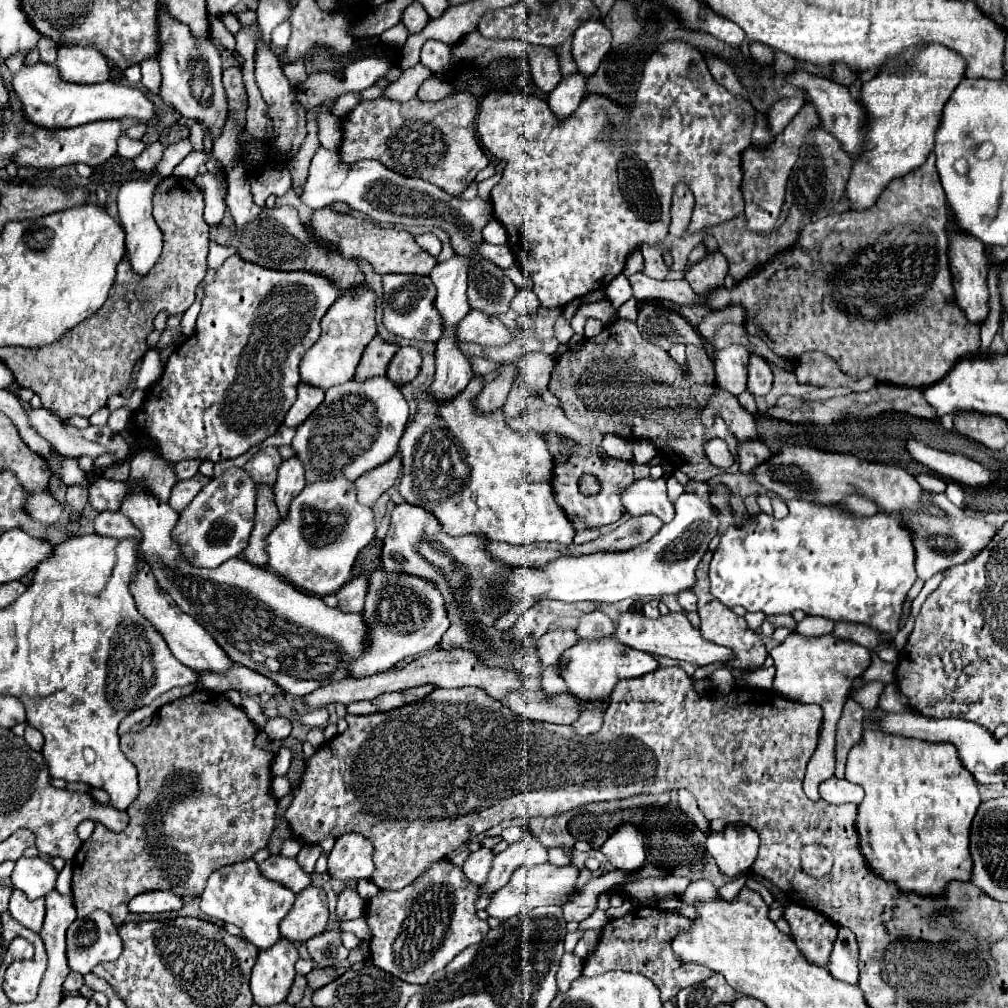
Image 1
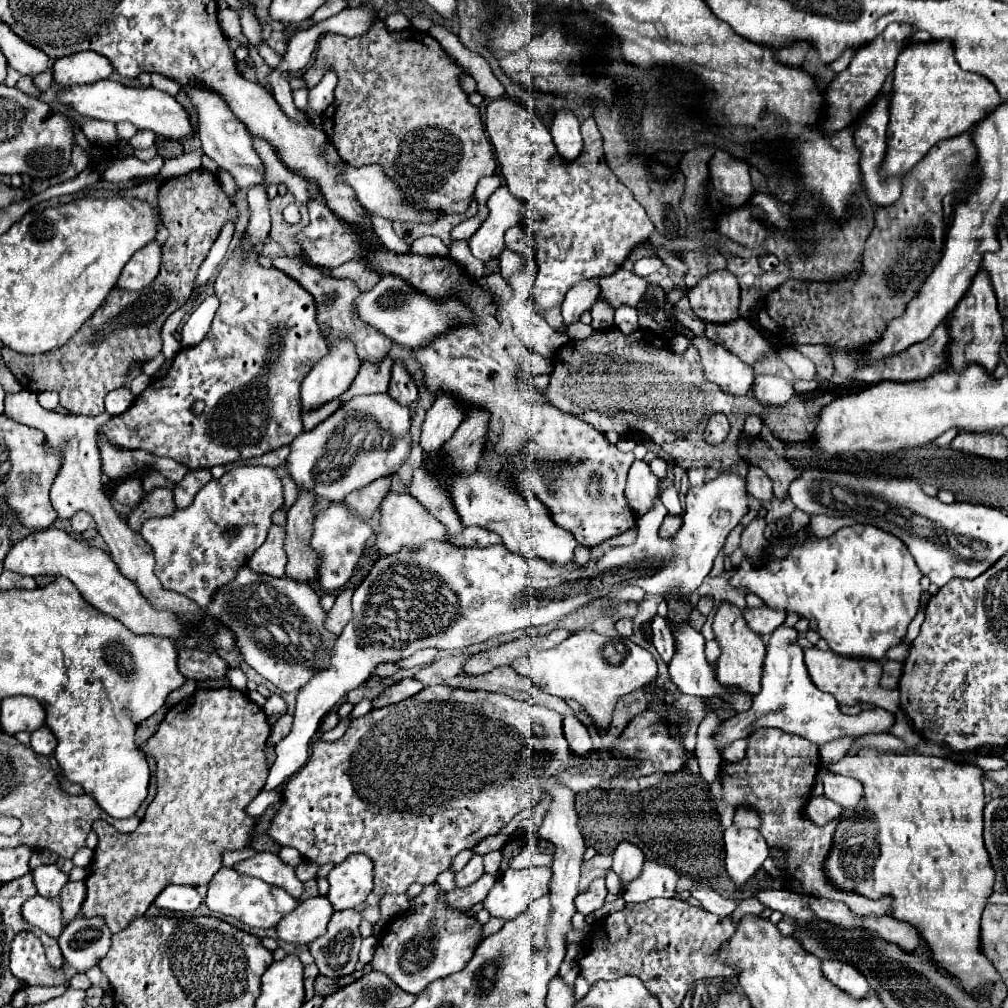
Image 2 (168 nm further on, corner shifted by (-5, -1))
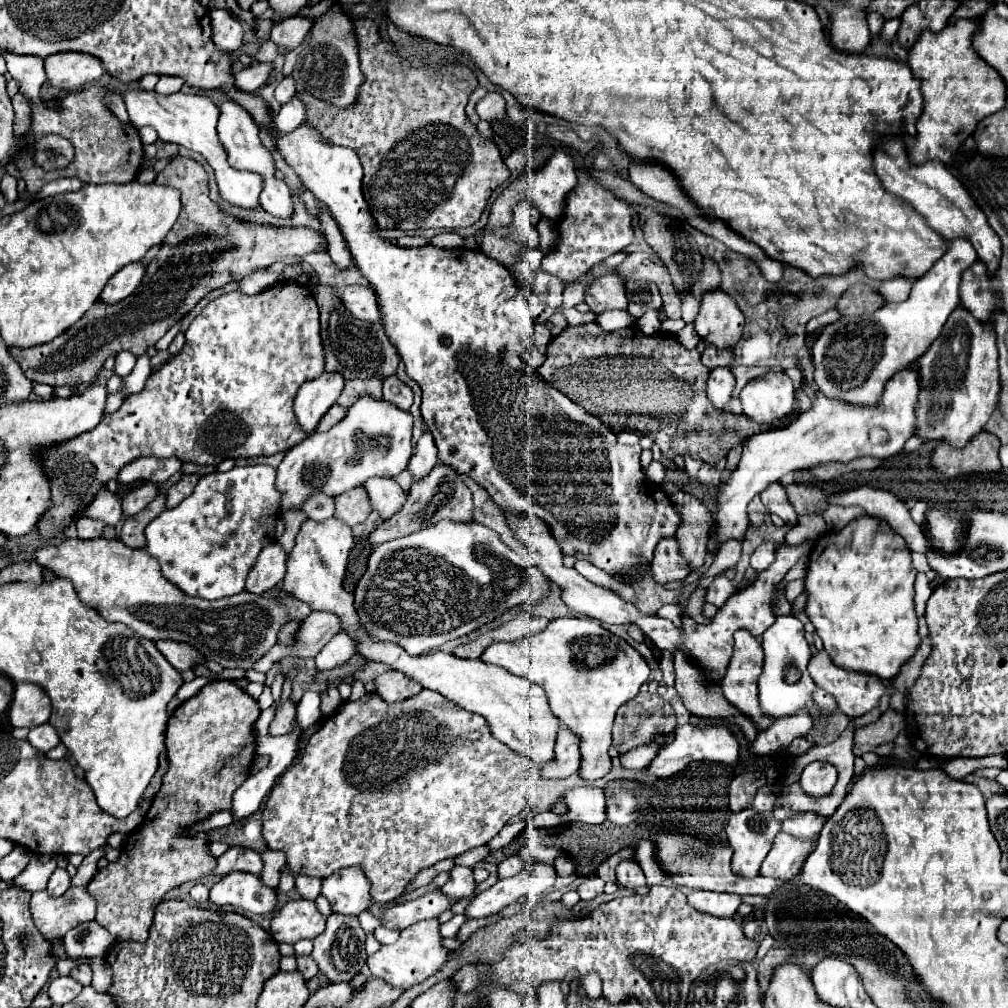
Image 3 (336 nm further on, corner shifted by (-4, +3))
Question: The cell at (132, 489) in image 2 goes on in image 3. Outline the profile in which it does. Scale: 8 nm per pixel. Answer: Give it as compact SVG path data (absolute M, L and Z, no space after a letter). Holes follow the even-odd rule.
M140 485L136 489L132 489L124 499L122 499L122 511L126 517L132 517L136 513L140 513L150 501L154 501L158 495L158 487L156 485Z

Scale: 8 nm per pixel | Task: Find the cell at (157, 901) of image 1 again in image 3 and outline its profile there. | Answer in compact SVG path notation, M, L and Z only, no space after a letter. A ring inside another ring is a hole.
M196 883L196 885L190 889L190 897L192 897L192 901L196 901L196 903L206 903L206 901L208 901L208 893L210 893L210 887L206 887L204 883Z

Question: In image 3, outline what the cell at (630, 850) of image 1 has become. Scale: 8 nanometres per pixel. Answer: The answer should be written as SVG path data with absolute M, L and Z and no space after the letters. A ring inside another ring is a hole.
M622 861L616 869L616 883L620 887L630 887L630 889L638 889L642 885L646 885L646 877L642 873L642 869L638 867L638 863L634 861Z

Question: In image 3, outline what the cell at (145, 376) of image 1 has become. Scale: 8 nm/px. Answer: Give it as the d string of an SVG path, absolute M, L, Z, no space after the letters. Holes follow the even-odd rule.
M120 351L116 355L116 365L114 365L114 373L120 375L120 377L126 377L130 375L130 371L134 369L134 363L136 363L136 355L130 353L130 351Z

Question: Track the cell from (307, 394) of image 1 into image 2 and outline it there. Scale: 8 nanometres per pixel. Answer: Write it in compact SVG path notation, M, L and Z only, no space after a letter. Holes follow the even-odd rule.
M333 399L333 401L329 401L329 403L325 403L325 405L321 405L319 409L309 409L309 411L303 411L301 413L301 419L303 419L303 429L307 431L307 429L313 429L315 425L319 425L321 421L325 421L335 409L339 409L339 405L341 405L341 401L339 399Z

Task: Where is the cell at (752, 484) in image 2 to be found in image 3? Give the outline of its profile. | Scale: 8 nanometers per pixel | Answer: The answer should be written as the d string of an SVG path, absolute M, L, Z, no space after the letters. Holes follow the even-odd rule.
M774 483L774 485L768 485L762 493L760 493L760 499L764 503L764 507L768 509L768 513L776 513L788 527L794 527L798 525L798 515L792 507L792 503L788 501L786 497L786 491L780 483Z

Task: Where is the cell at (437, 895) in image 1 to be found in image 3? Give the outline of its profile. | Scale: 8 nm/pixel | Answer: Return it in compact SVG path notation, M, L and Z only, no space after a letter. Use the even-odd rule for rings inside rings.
M438 919L420 921L408 929L402 931L398 941L394 945L382 945L374 955L368 957L368 967L372 971L372 977L378 977L394 987L412 987L416 983L422 983L430 975L434 975L444 961L448 959L448 949L440 945L440 933L438 933Z

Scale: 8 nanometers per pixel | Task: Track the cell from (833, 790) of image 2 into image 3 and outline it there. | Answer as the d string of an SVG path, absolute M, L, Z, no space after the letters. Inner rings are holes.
M814 761L814 763L806 765L800 775L802 791L814 799L830 795L836 781L838 781L836 767L830 763L824 763L824 761Z

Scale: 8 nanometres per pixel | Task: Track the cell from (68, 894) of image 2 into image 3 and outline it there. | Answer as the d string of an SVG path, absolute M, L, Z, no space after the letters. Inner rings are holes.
M106 847L96 849L94 853L90 853L88 857L84 857L82 865L78 867L76 877L72 877L72 885L88 885L90 879L94 877L94 873L98 871L98 861L106 855Z

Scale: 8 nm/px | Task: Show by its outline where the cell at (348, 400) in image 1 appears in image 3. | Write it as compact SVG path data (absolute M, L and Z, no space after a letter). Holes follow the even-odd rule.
M360 397L350 409L346 419L330 429L328 433L312 433L302 443L286 451L286 457L278 465L276 475L276 489L282 493L280 509L300 509L304 501L314 493L326 493L330 497L342 495L354 487L360 487L370 477L396 477L400 471L406 469L410 457L412 457L412 415L408 411L402 411L394 405L386 405L386 401L376 401L372 397Z

